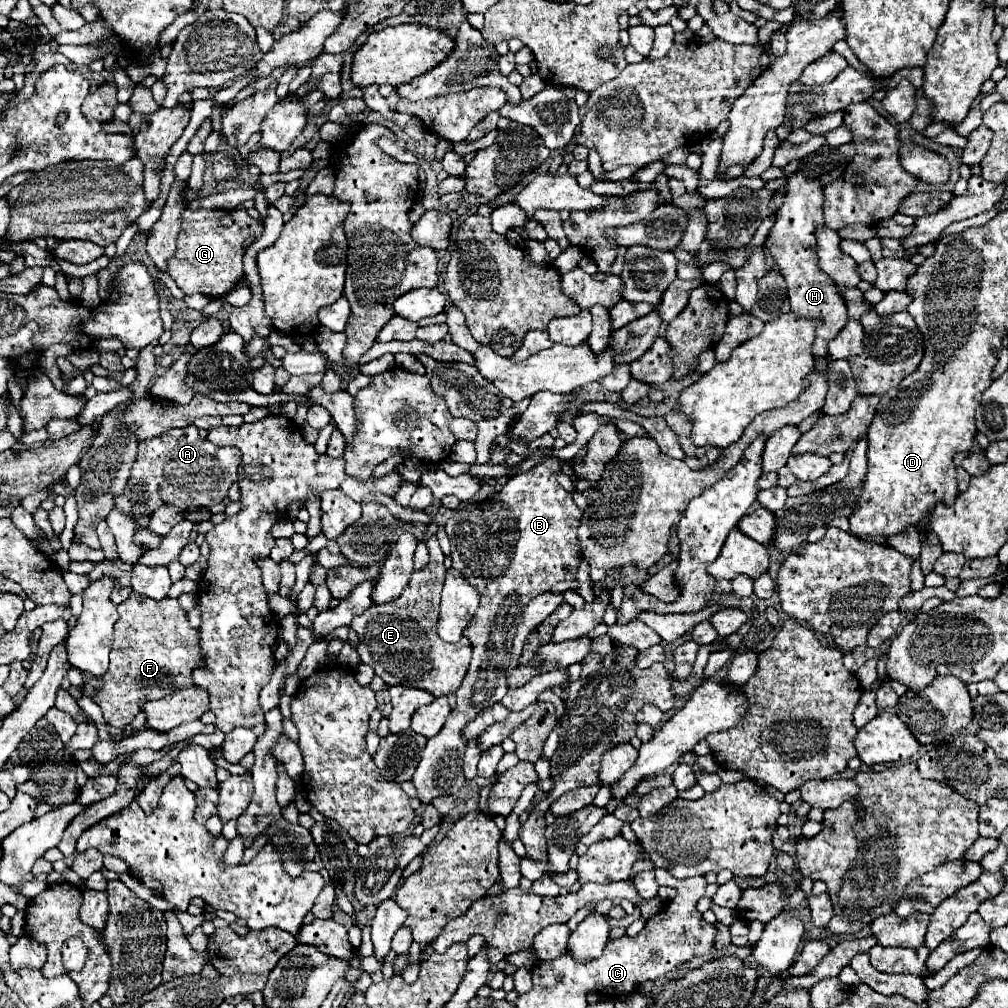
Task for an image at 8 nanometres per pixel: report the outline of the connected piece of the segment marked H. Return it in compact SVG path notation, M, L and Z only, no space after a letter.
M790 175L788 177L788 199L784 201L782 209L776 213L774 227L770 229L764 249L772 255L776 261L786 285L788 285L788 299L790 299L790 309L796 317L812 317L812 319L822 319L824 329L816 331L816 341L812 347L814 359L822 359L828 355L828 341L834 339L842 327L848 321L848 311L846 311L846 301L842 293L838 291L838 285L830 275L826 275L818 267L818 255L816 255L816 227L824 225L824 215L822 215L822 187L820 183L808 181L804 175Z

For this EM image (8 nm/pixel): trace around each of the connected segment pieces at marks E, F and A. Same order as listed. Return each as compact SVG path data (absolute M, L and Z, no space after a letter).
M432 535L426 545L430 551L430 563L422 571L412 571L402 595L390 603L372 605L366 613L352 619L350 629L356 631L360 639L356 651L362 663L370 665L388 685L418 687L440 697L454 693L460 687L470 665L472 647L466 637L458 643L446 643L436 633L446 567L436 535Z
M134 591L118 605L118 613L120 619L114 625L110 667L102 677L84 675L84 689L100 705L105 722L124 729L146 701L172 695L178 687L194 685L192 669L202 663L202 653L198 645L200 635L188 625L186 611L178 599L166 597L152 601Z
M194 425L182 429L170 429L166 435L158 435L138 443L138 457L130 469L130 487L142 489L144 503L132 503L134 515L156 511L160 505L170 503L182 511L190 507L214 507L228 495L230 485L236 481L242 453L238 447L216 447L208 439L202 439Z

